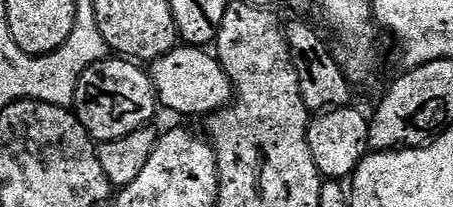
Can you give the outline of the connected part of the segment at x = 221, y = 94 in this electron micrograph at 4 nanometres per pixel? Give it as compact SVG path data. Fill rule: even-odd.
M175 46L163 58L157 58L149 67L148 73L159 103L178 114L209 116L222 107L229 106L232 101L230 77L224 72L217 57L201 46Z

